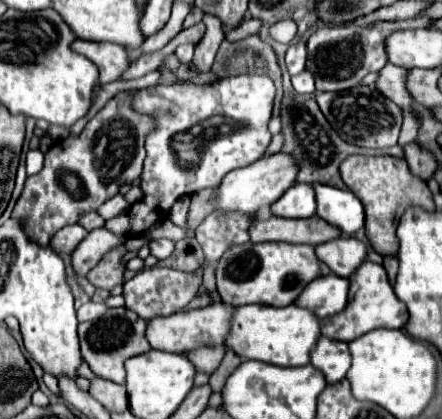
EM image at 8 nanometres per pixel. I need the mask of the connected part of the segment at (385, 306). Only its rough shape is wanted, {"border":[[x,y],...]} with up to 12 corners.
{"border":[[366,260],[350,278],[350,304],[322,320],[322,336],[352,342],[404,328],[406,304],[384,266]]}

